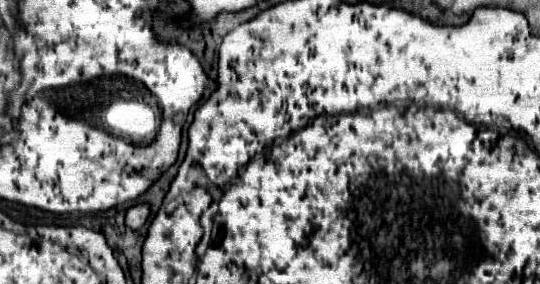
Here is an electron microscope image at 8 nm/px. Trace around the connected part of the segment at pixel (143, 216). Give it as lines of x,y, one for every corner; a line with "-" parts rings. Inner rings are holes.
139,203
139,205
133,205
127,215
125,215
125,225
131,227
131,229
141,229
143,223
149,219
149,213
151,213
151,205
149,203

